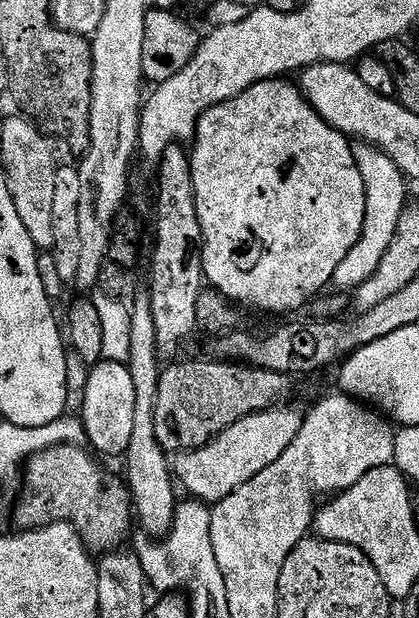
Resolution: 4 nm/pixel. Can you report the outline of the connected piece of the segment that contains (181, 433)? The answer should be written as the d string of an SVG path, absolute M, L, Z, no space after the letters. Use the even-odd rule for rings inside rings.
M196 359L193 363L184 362L169 362L161 370L158 381L158 397L154 405L154 437L158 437L158 445L162 445L166 453L197 451L217 435L221 435L230 425L242 421L242 417L256 415L259 411L269 411L274 405L289 402L288 394L292 391L293 380L277 371L239 365L232 361L203 363L202 360Z

